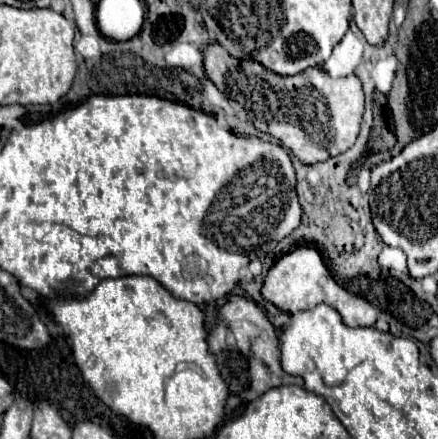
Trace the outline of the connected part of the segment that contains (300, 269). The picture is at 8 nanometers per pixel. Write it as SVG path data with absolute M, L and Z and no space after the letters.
M310 245L298 247L290 253L286 253L280 261L276 261L274 267L266 275L260 293L266 301L270 301L272 305L276 305L280 311L284 311L288 315L308 311L320 303L326 303L326 305L334 307L340 313L342 321L346 321L346 325L350 325L350 327L372 327L380 315L380 311L376 307L372 307L366 299L356 297L356 295L348 293L344 287L340 287L334 281L334 277L330 275L330 271L326 269L320 253Z

